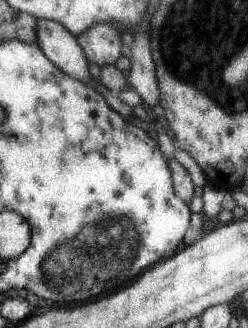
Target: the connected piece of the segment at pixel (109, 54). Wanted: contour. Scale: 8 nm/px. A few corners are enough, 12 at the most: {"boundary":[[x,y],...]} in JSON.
{"boundary":[[112,22],[92,25],[76,40],[86,60],[115,66],[123,44]]}

